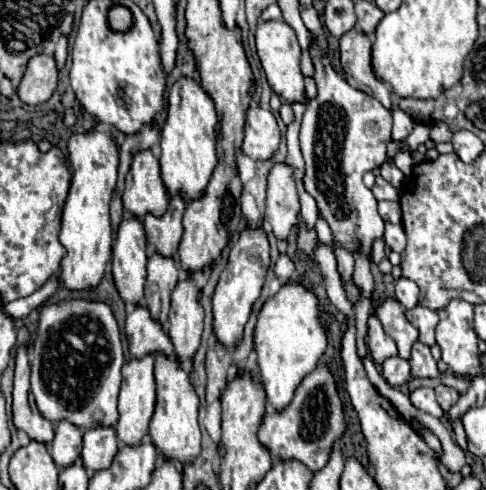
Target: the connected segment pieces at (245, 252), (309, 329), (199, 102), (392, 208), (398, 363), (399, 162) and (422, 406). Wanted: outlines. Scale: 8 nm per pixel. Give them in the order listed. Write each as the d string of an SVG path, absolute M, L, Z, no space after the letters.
M261 228L243 230L237 244L231 248L229 262L219 278L219 284L213 296L213 332L219 344L223 344L229 350L239 346L243 340L243 328L249 320L251 306L261 294L267 268L269 268L269 242L265 232Z
M297 282L281 286L281 290L267 300L257 314L253 342L259 364L259 380L263 384L267 402L273 410L281 412L289 406L297 386L309 372L313 372L327 348L325 330L319 322L317 296Z
M181 78L179 82L175 82L169 90L167 120L161 130L161 178L163 178L163 184L169 192L169 196L181 196L183 200L197 200L203 196L205 186L217 166L215 126L217 126L217 114L215 114L215 106L213 106L213 100L209 98L209 94L205 94L205 90L191 78Z
M379 202L379 216L385 222L401 224L401 206L399 206L399 202Z
M395 356L395 358L389 358L383 362L383 378L387 380L389 386L403 386L407 382L411 374L411 368L409 368L409 362Z
M399 152L399 154L395 156L395 166L397 166L405 176L409 176L411 170L413 170L413 158L411 158L411 154Z
M417 388L417 390L411 392L409 400L411 400L411 404L413 404L415 408L419 408L419 410L423 410L423 412L429 412L429 414L433 414L433 416L437 416L437 418L443 416L443 410L441 410L441 406L439 406L437 400L435 400L433 388Z

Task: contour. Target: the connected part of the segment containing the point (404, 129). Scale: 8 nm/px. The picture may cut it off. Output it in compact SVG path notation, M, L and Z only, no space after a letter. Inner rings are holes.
M395 110L393 112L393 140L405 140L405 136L409 136L409 132L413 130L415 122L411 116L407 116L403 110Z

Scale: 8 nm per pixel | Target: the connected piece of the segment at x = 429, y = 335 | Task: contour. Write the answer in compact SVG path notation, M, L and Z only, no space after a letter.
M417 304L413 310L407 310L407 320L419 330L419 342L427 346L435 344L435 326L439 322L439 314L435 310Z

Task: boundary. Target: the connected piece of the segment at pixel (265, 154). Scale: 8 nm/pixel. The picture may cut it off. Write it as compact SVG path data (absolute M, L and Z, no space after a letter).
M259 106L247 110L243 152L253 160L269 160L279 148L281 132L275 116Z

